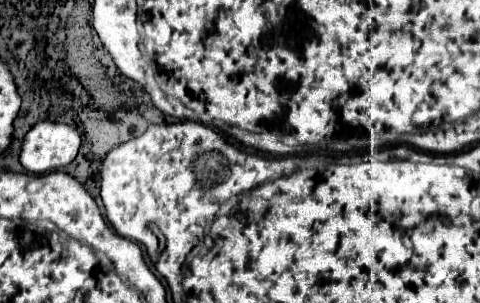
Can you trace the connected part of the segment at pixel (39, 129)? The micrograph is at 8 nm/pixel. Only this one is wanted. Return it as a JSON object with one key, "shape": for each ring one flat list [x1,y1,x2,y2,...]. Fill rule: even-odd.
{"shape":[[60,122,36,124,22,142,20,164,34,174,52,172,68,166,80,148,80,134]]}

